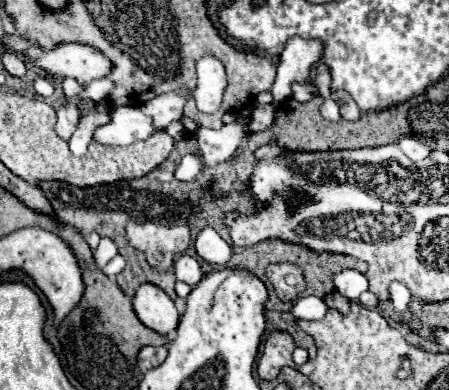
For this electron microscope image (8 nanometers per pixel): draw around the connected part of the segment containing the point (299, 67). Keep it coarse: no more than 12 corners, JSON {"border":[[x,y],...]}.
{"border":[[292,36],[278,58],[274,106],[292,98],[292,84],[310,80],[322,40]]}

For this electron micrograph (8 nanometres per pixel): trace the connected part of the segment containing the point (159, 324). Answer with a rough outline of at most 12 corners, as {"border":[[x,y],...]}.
{"border":[[140,284],[132,298],[138,320],[170,334],[180,314],[156,284]]}

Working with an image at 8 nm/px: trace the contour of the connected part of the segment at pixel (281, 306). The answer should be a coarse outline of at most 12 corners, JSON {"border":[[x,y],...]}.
{"border":[[270,288],[268,310],[288,312],[292,310],[294,302],[282,302]]}

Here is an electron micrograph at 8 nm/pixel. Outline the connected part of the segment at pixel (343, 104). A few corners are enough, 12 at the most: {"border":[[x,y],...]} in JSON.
{"border":[[350,96],[338,102],[342,118],[358,120],[360,110]]}

